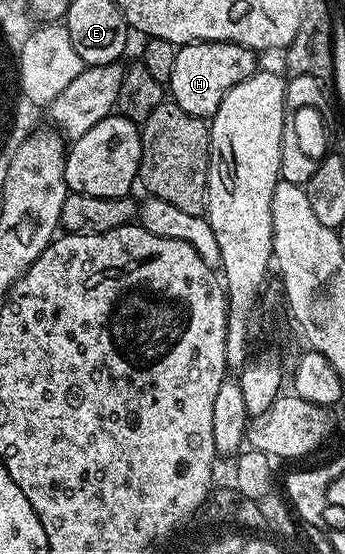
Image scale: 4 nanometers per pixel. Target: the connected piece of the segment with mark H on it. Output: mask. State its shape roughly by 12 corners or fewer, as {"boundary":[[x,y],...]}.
{"boundary":[[182,44],[167,85],[187,114],[212,118],[258,71],[252,48]]}

